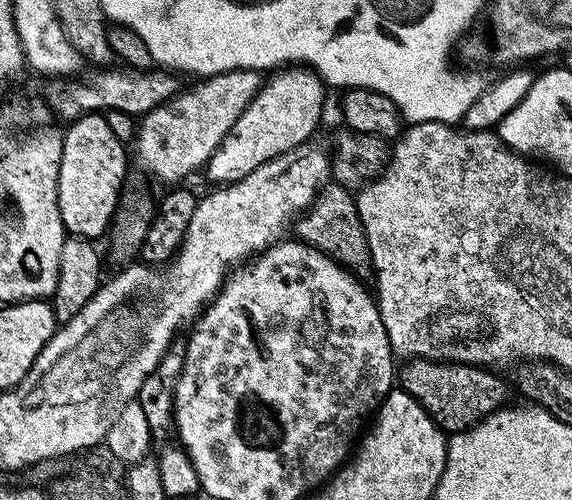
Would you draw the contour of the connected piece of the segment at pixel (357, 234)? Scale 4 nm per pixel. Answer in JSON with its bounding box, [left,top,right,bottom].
[295,182,369,270]

